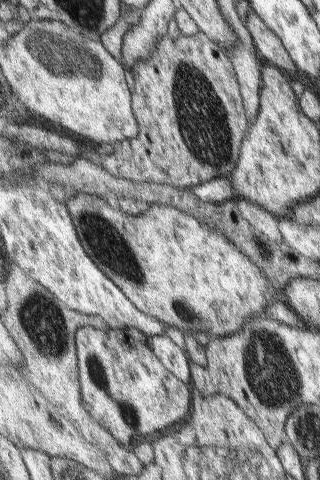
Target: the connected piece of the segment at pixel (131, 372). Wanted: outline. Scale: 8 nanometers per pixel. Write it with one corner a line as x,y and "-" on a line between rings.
82,326
78,332
76,332
76,350
78,350
78,368
80,368
80,384
82,388
82,404
84,408
88,410
88,414
92,418
106,428
114,438
116,438
123,446
128,446
130,440
134,440
134,436
148,436
148,434
154,434
154,432
160,432
162,434
171,433
174,430
179,430
186,422
192,419
191,412
193,408
193,396
192,386
185,384
182,380
179,380
164,367
164,364
160,361
160,358
156,356
154,350
150,347
150,340
132,340
127,338
127,335
123,330
113,331
109,328
102,331
100,328
93,328
88,326

